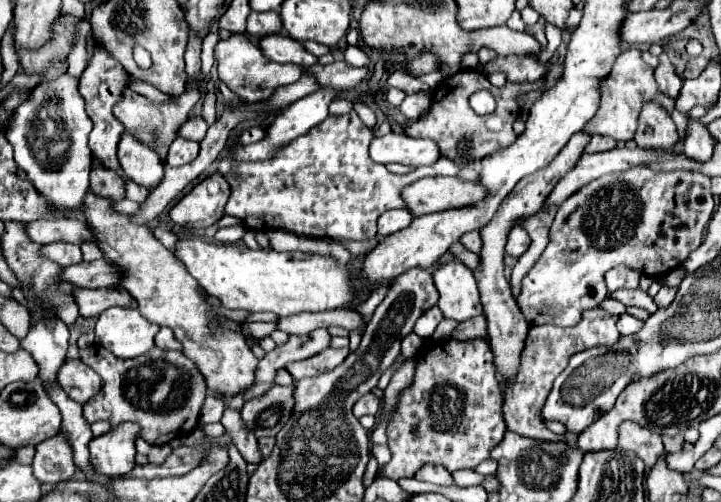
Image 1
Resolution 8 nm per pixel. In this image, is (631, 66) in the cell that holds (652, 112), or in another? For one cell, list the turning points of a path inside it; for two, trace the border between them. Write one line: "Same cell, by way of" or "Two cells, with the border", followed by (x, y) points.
Two cells, with the border (633, 140), (641, 109), (646, 102), (657, 100), (665, 109), (671, 111)

